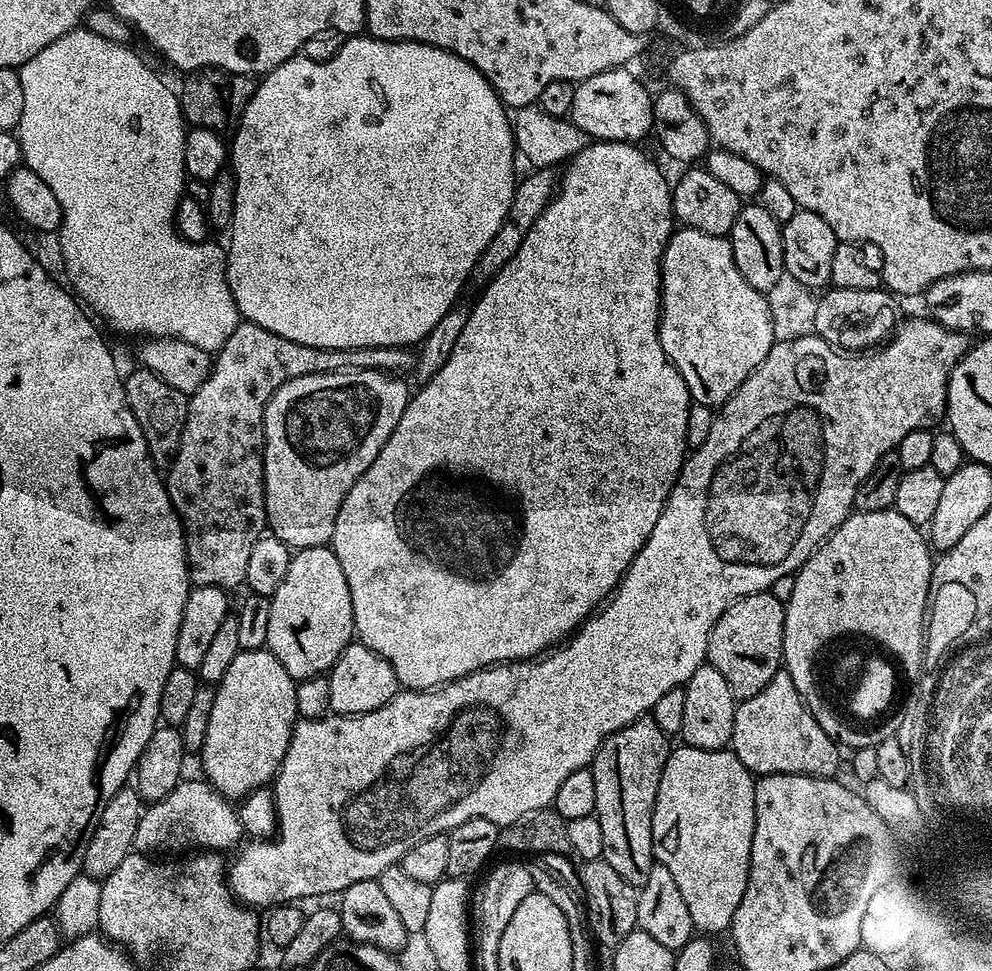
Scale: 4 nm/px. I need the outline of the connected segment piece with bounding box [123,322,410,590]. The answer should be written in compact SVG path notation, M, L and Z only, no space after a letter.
M241 322L236 325L234 334L230 334L230 338L226 338L226 342L220 347L219 352L215 353L212 369L206 378L206 382L202 382L202 386L198 386L198 390L189 396L174 390L174 386L170 386L170 382L162 382L162 378L158 378L158 374L154 374L149 368L143 366L136 366L136 369L129 376L127 373L123 377L126 402L130 406L134 418L138 418L138 426L146 438L149 458L160 470L164 470L164 467L173 459L172 469L169 470L168 476L166 472L166 487L170 502L180 516L181 526L184 527L184 549L188 551L188 579L193 585L214 586L225 590L241 587L246 578L246 565L250 559L250 550L254 546L254 542L258 542L258 538L265 535L268 519L264 505L264 411L272 395L287 380L293 380L299 376L309 376L315 372L353 372L354 370L379 368L380 371L388 373L389 376L404 378L409 375L410 364L409 361L400 360L400 355L402 355L402 352L399 348L315 348L314 346L302 346L302 342L290 342L290 338L282 338L282 334L270 334L270 330L262 330L262 326L257 324Z

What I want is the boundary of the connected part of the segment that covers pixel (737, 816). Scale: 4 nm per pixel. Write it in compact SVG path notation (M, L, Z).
M687 746L673 747L658 782L656 805L652 811L652 854L655 863L666 866L690 909L690 922L700 934L727 933L734 910L742 902L750 874L750 846L754 838L754 790L756 780L731 750L711 752Z

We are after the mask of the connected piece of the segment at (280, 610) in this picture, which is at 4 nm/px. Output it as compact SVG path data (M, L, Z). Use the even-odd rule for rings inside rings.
M328 546L299 549L292 557L290 570L286 570L286 578L282 578L278 590L270 598L270 626L266 630L266 638L268 639L267 651L272 652L274 658L278 658L278 662L282 662L282 666L286 666L286 670L292 675L292 679L299 682L306 678L323 676L331 672L334 662L338 662L342 650L346 650L346 646L353 643L355 630L354 614L352 613L352 603L350 602L350 586L346 586L346 574L342 574L342 562L338 562L338 558L333 554L331 547Z

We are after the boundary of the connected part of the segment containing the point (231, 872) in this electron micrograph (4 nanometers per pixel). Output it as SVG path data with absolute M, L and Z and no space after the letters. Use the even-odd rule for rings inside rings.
M927 319L908 320L905 324L903 321L887 343L863 354L845 354L815 334L797 340L777 340L770 354L766 354L762 366L754 369L746 382L738 386L736 393L719 405L718 411L713 415L713 425L710 426L706 442L691 449L680 477L662 506L662 514L658 514L654 530L650 530L650 538L646 538L642 550L636 552L624 577L616 585L616 591L605 599L599 611L589 616L571 636L547 654L530 660L513 660L481 668L479 672L449 680L439 688L400 690L394 699L386 702L386 706L378 706L378 710L370 710L366 714L329 714L321 720L297 719L290 746L282 758L274 781L274 835L248 842L252 844L245 843L235 853L236 861L227 865L228 886L236 899L253 909L268 910L277 904L304 902L307 896L328 896L331 892L343 894L347 888L354 886L354 882L375 880L380 877L382 870L386 870L391 864L399 864L410 846L431 836L443 836L453 828L462 826L462 822L470 822L470 818L486 818L497 826L503 826L518 822L518 818L522 814L530 814L530 810L549 807L555 801L562 781L574 774L574 770L589 767L607 736L651 713L654 702L658 702L662 694L687 684L694 670L702 667L708 659L708 636L712 633L714 622L718 622L720 615L735 600L755 592L767 592L774 582L778 582L778 578L799 572L813 552L853 511L852 503L858 486L864 481L866 474L870 474L870 470L878 466L878 458L882 458L882 454L894 452L902 438L906 438L906 434L919 428L931 429L932 423L939 416L941 419L945 415L948 407L948 379L956 363L968 351L970 340L965 333L951 332L949 328L937 324L935 319Z

